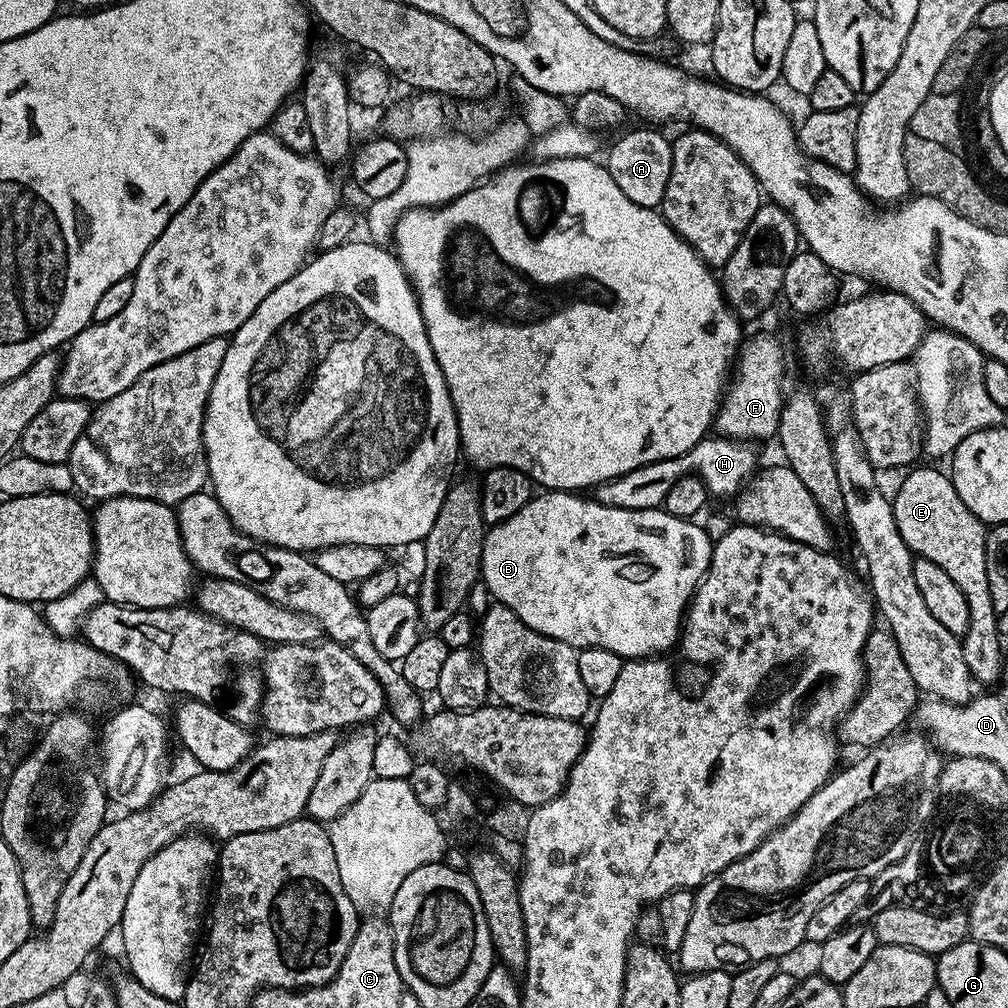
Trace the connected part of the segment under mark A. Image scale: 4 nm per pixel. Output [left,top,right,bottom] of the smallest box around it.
[606,127,672,209]

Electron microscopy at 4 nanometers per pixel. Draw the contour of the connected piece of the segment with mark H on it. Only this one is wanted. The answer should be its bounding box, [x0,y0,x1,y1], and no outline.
[594,434,757,510]

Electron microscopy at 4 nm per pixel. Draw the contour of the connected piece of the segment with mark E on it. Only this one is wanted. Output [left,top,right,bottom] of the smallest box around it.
[891,467,1004,685]

